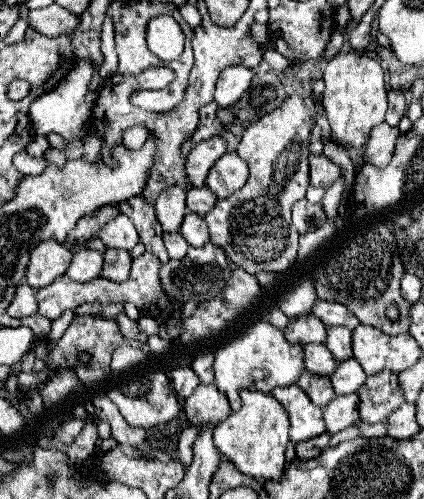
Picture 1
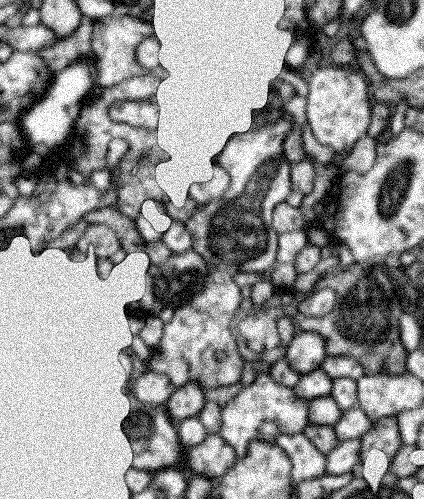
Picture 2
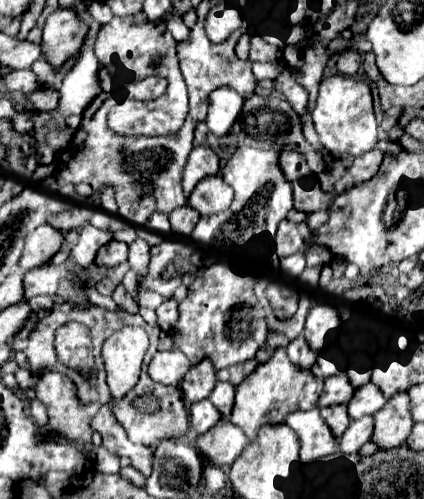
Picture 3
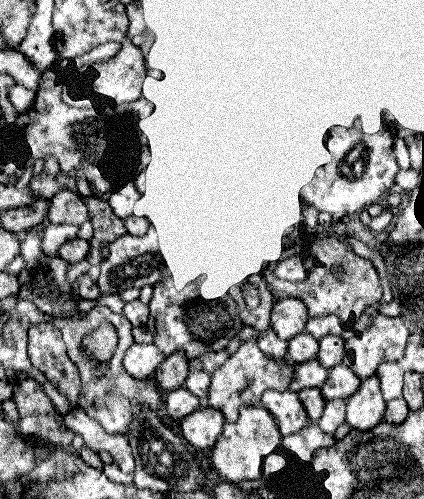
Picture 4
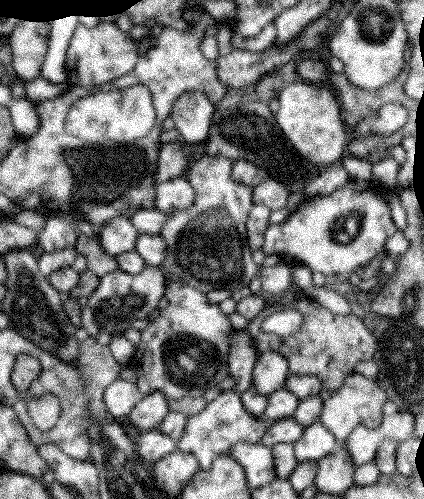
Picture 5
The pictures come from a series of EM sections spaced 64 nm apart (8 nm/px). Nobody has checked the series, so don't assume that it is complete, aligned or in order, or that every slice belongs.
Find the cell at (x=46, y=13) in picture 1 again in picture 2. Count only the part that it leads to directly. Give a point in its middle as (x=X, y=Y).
(x=20, y=39)

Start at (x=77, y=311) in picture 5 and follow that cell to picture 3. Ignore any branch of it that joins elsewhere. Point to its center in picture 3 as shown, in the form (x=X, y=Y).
(x=123, y=300)

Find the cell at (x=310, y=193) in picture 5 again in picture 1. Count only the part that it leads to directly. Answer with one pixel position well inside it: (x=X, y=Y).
(x=380, y=149)

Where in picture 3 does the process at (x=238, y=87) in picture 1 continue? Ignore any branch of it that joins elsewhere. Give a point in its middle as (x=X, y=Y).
(x=224, y=104)

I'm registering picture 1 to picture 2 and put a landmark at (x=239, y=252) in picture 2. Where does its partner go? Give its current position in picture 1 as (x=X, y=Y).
(x=262, y=254)

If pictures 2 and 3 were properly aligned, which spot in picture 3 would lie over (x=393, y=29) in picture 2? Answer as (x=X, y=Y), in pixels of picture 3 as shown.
(x=402, y=35)

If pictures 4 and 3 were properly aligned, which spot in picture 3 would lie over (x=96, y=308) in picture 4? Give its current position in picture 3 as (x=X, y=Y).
(x=127, y=312)

